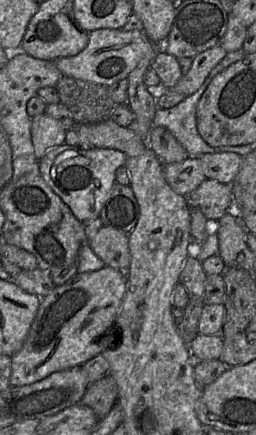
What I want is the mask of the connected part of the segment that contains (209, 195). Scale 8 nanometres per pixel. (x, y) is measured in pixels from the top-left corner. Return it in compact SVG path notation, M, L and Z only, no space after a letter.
M206 179L187 197L189 207L198 208L207 220L219 221L233 210L233 186Z

